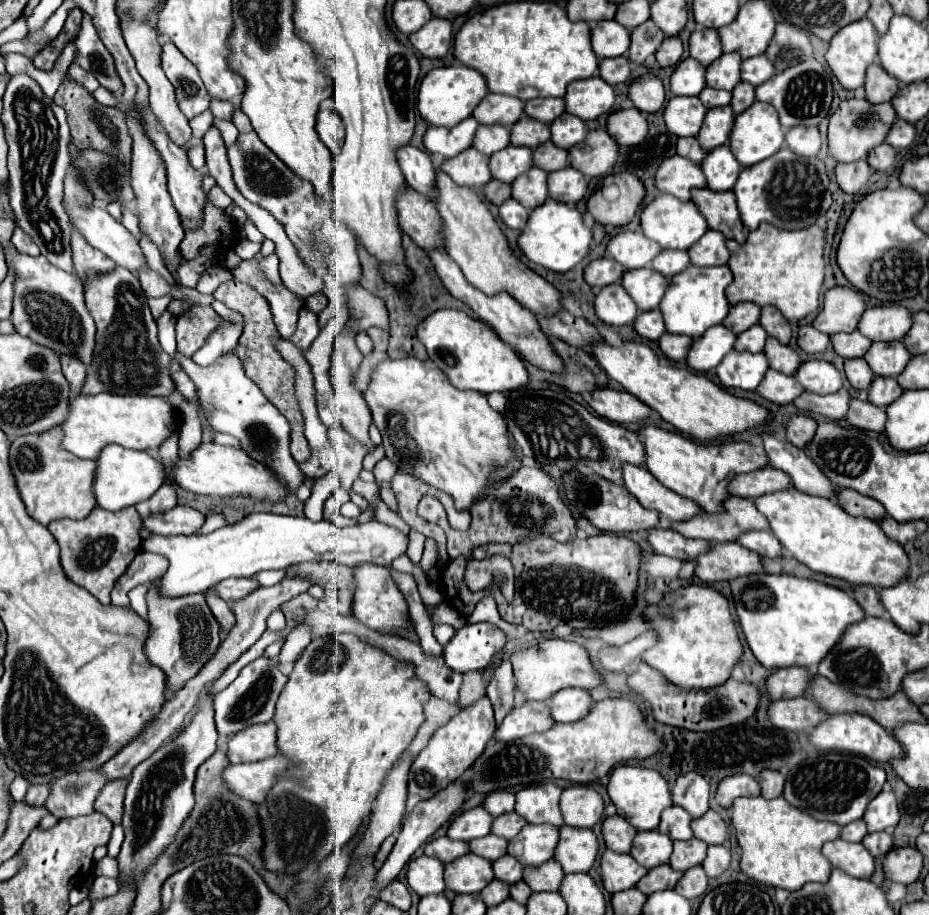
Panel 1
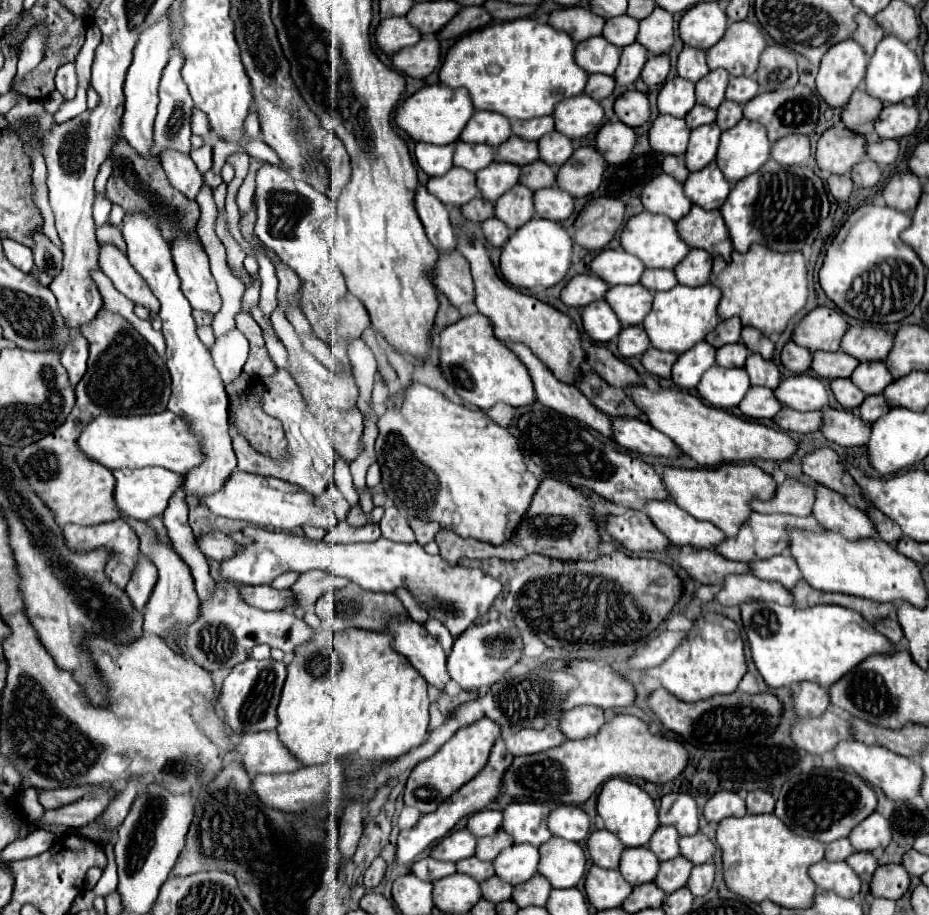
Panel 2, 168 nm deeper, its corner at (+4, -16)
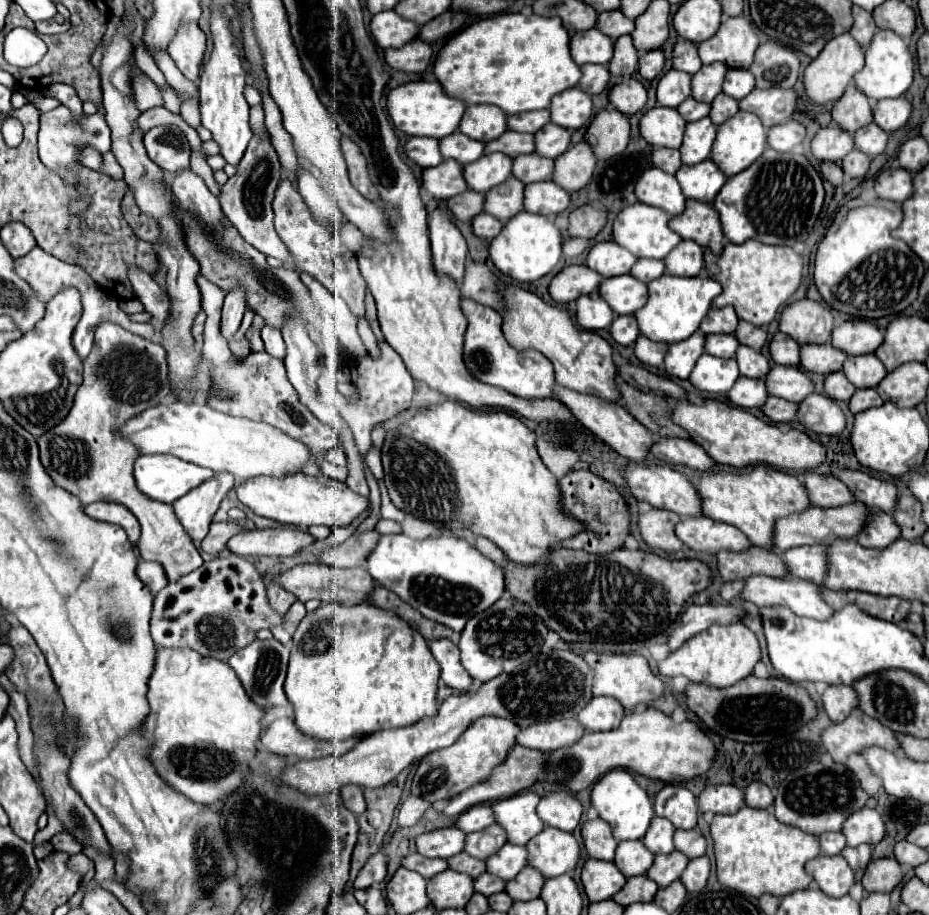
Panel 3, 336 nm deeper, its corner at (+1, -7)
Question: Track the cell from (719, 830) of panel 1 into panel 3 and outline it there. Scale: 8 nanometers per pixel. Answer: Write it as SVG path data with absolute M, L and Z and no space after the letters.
M698 829L690 831L676 831L674 833L674 847L676 851L682 851L688 859L702 857L706 853L706 839Z

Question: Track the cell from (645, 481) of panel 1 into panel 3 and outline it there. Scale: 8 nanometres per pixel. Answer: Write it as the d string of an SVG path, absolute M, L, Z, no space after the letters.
M684 517L676 525L676 535L690 549L716 555L718 551L748 551L752 545L734 525L712 521L710 517Z

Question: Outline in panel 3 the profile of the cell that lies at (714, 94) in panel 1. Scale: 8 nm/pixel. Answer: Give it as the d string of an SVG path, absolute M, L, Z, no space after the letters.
M690 97L690 99L682 101L676 111L682 115L684 121L696 121L696 119L702 119L702 117L706 117L710 113L710 105L708 103L700 103L700 101Z

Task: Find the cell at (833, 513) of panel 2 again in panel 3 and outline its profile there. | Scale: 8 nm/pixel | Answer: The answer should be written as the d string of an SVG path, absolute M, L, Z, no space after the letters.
M876 511L872 517L874 519L870 519L870 523L864 527L864 531L856 537L860 545L872 547L872 549L884 549L890 543L894 543L896 539L900 539L898 525L894 523L892 515Z

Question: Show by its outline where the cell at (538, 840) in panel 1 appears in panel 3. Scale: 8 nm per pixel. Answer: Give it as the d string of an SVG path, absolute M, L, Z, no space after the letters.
M506 843L498 853L486 859L486 871L498 875L504 881L510 881L526 867L526 861L528 861L526 847Z

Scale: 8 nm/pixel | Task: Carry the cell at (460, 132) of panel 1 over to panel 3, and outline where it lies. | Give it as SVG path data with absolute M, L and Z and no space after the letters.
M410 137L404 145L404 153L410 161L414 161L420 167L434 167L442 161L438 139L432 137Z

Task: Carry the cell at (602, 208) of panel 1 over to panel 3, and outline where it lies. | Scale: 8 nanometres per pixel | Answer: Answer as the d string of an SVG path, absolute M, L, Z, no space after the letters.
M582 205L570 213L568 221L570 221L568 225L570 237L594 239L606 225L606 211L598 211L590 205Z

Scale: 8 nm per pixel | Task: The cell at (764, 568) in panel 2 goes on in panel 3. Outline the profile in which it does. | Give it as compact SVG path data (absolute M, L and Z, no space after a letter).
M804 545L804 547L794 547L784 553L784 563L790 571L792 577L800 579L810 579L814 583L822 583L828 571L828 555L826 547L822 545Z

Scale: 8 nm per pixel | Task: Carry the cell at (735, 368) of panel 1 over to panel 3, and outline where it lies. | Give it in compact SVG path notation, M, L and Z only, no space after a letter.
M702 355L694 371L690 373L690 383L708 393L726 393L734 381L740 377L736 359L718 359L714 355Z

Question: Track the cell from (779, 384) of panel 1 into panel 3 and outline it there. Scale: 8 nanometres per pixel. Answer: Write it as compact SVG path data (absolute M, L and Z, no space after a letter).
M740 377L738 383L728 391L728 399L742 407L742 409L752 409L752 407L762 407L766 401L766 385L764 379L750 379L750 377Z

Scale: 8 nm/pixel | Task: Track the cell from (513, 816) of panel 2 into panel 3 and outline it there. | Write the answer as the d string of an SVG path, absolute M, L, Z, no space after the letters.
M526 791L492 803L496 823L506 831L508 843L526 845L544 829L544 823L536 815L538 801L540 797L536 793Z

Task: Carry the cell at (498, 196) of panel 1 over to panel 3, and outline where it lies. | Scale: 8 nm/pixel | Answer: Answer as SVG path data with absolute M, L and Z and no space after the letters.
M466 189L460 195L454 195L450 201L446 201L450 213L460 221L472 221L484 207L484 195L476 193L472 189Z

